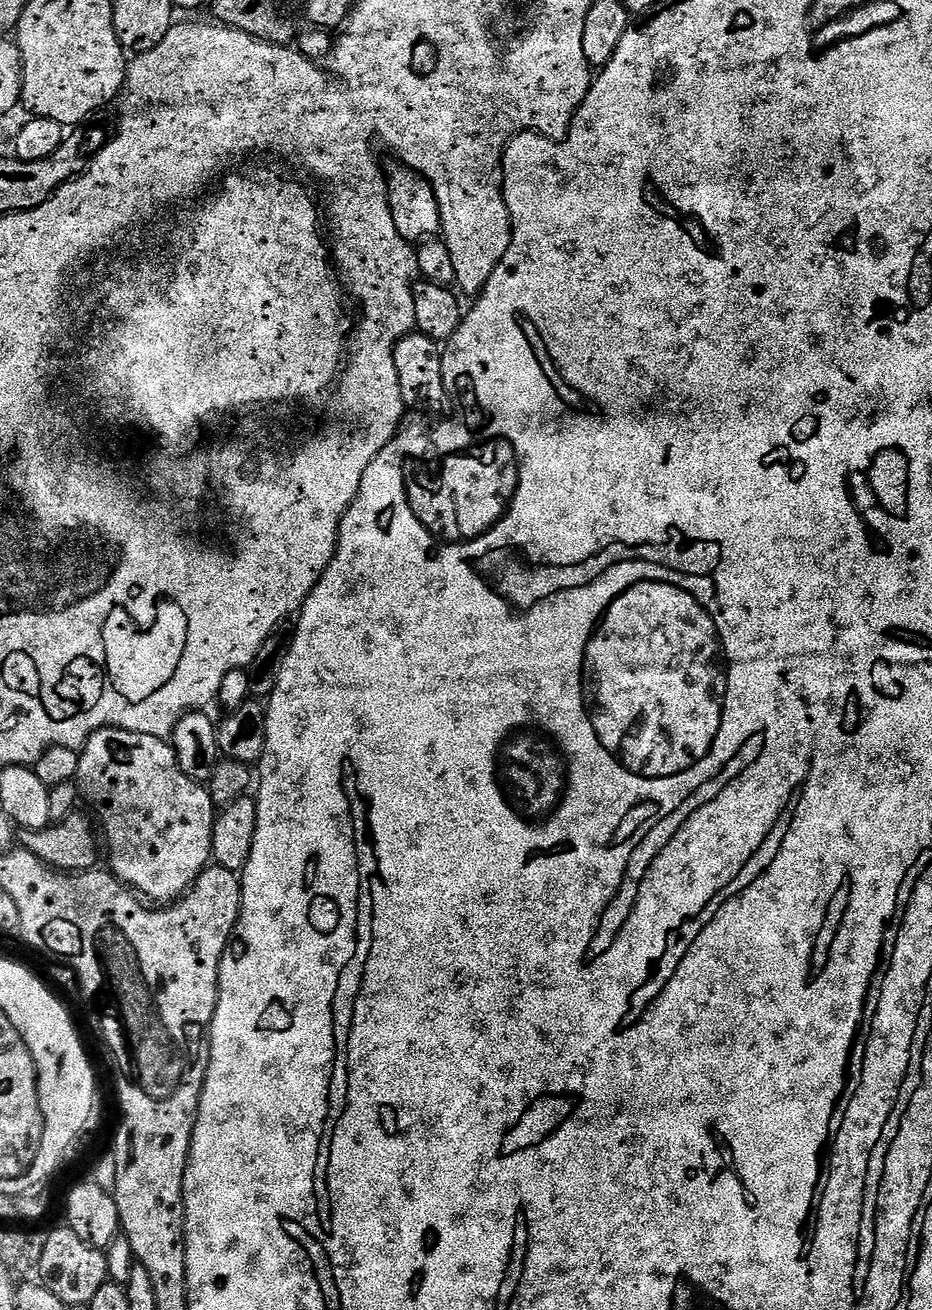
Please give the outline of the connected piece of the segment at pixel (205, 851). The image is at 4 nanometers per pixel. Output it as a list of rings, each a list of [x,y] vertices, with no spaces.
[[[103,728],[96,732],[84,744],[80,755],[80,772],[78,775],[78,784],[82,789],[83,799],[89,800],[96,807],[95,819],[100,819],[99,827],[102,829],[102,836],[108,839],[108,848],[106,844],[106,860],[110,865],[112,875],[117,876],[122,883],[135,890],[141,897],[147,898],[152,902],[175,902],[189,891],[195,885],[196,880],[204,873],[205,868],[209,867],[212,860],[212,835],[216,825],[218,809],[213,804],[209,789],[201,781],[190,778],[182,770],[182,766],[176,757],[176,750],[167,739],[151,736],[150,734],[138,734],[134,730],[122,730],[121,728]]]

